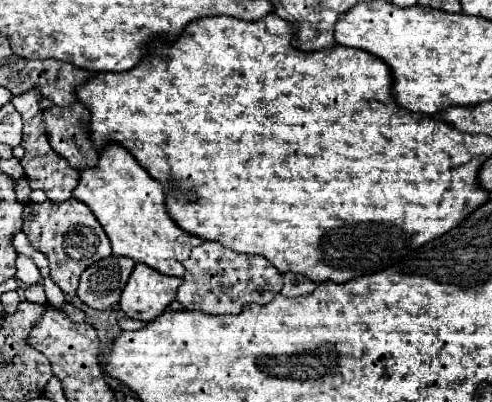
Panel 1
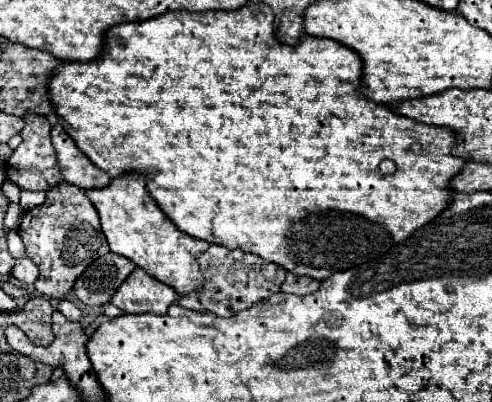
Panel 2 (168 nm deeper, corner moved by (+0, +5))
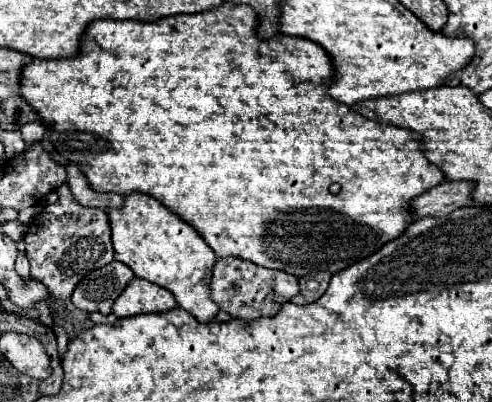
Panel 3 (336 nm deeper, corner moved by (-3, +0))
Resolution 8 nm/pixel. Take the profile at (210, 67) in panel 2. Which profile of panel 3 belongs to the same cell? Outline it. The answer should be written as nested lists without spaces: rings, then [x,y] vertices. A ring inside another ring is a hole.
[[[224,2],[222,6],[214,8],[214,10],[208,10],[208,12],[202,12],[202,14],[176,14],[176,16],[168,16],[168,18],[160,18],[156,22],[140,22],[140,20],[130,20],[130,22],[114,22],[114,20],[98,20],[98,22],[92,22],[88,24],[84,36],[82,36],[82,46],[80,46],[80,54],[76,58],[66,58],[66,60],[40,60],[40,58],[34,58],[32,62],[26,64],[24,72],[22,72],[22,96],[26,98],[28,104],[34,106],[34,110],[40,114],[40,118],[46,122],[46,126],[52,128],[52,144],[54,148],[68,160],[68,162],[76,162],[80,166],[80,170],[84,172],[84,176],[88,178],[88,182],[100,190],[100,192],[118,192],[120,196],[126,196],[130,192],[144,192],[144,194],[150,194],[154,196],[158,202],[162,202],[166,208],[170,208],[176,216],[180,216],[186,224],[190,224],[202,238],[204,242],[216,252],[218,258],[224,258],[224,256],[240,256],[244,260],[252,260],[254,264],[258,266],[266,266],[266,268],[272,268],[272,270],[282,270],[282,272],[288,272],[288,274],[294,274],[294,276],[306,276],[306,274],[314,274],[316,272],[340,272],[344,268],[348,268],[350,264],[356,264],[368,256],[372,256],[374,252],[378,252],[386,242],[392,242],[396,240],[398,236],[402,236],[406,232],[406,228],[414,222],[414,216],[410,212],[410,202],[424,194],[426,190],[434,188],[436,184],[442,184],[446,180],[444,172],[438,170],[434,164],[428,162],[428,158],[424,156],[422,152],[422,142],[418,138],[414,138],[414,132],[406,130],[406,128],[398,128],[398,126],[390,126],[390,124],[380,124],[380,122],[374,122],[374,120],[368,120],[364,118],[362,114],[358,114],[352,106],[344,104],[344,102],[338,102],[334,98],[330,98],[328,94],[328,88],[330,84],[334,82],[334,64],[332,64],[332,58],[326,54],[326,50],[322,50],[318,44],[306,40],[306,38],[294,38],[294,36],[276,36],[272,40],[260,40],[258,34],[258,14],[254,12],[254,8],[250,6],[244,6],[244,4],[234,4],[234,2]],[[332,184],[340,184],[340,192],[332,194],[330,186]]]

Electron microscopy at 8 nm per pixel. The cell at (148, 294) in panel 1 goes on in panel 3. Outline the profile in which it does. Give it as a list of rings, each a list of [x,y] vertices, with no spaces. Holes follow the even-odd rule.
[[[134,278],[124,288],[124,292],[116,298],[112,306],[112,314],[118,318],[128,318],[128,316],[148,314],[148,312],[166,312],[176,306],[178,304],[174,296],[166,288],[156,286],[142,278]]]

